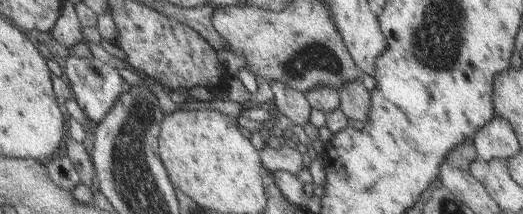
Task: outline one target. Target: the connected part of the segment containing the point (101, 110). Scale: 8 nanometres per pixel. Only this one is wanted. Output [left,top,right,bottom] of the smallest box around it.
[65,55,125,126]

